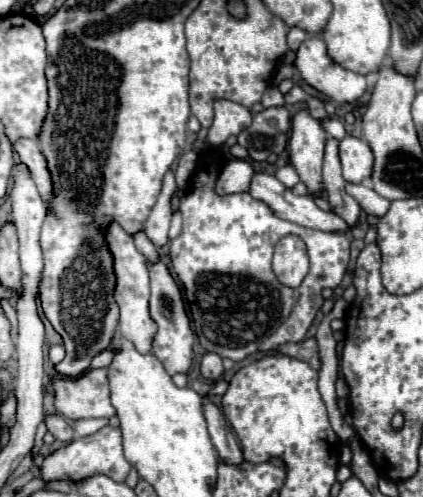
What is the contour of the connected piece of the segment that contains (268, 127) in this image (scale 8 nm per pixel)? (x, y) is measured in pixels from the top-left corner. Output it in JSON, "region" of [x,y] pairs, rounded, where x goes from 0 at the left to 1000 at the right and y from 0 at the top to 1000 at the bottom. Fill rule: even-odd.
{"region":[[[641,215],[598,235],[589,260],[560,272],[560,288],[589,304],[593,324],[626,324],[641,308],[664,308],[678,292],[688,231],[674,215]]]}

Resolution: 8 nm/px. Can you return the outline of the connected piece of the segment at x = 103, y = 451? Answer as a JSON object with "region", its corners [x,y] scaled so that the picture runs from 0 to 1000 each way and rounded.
{"region":[[[243,859],[220,875],[177,883],[168,891],[158,891],[154,899],[144,899],[139,907],[130,907],[125,915],[116,915],[102,928],[102,964],[125,968],[125,964],[168,964],[168,968],[187,968],[215,956],[253,956],[272,968],[296,968],[300,952],[305,952],[310,936],[300,932],[300,924],[291,920],[291,895],[286,895],[286,867],[267,863],[267,859]]]}

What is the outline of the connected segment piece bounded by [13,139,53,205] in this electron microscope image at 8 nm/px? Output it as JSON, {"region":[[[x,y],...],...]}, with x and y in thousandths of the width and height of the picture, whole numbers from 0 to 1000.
{"region":[[[40,280],[31,288],[35,308],[45,312],[45,324],[69,340],[97,400],[116,412],[125,400],[125,360],[116,356],[116,336],[106,332],[106,312],[97,308],[97,288],[87,280]]]}

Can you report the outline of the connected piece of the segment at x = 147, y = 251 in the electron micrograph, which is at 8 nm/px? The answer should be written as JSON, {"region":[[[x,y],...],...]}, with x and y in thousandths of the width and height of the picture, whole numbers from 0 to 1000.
{"region":[[[333,461],[333,465],[324,465],[319,473],[314,473],[314,485],[319,485],[319,493],[324,493],[324,501],[352,521],[352,525],[371,525],[376,521],[376,509],[371,509],[371,497],[352,485],[352,477],[343,477],[343,465]]]}

